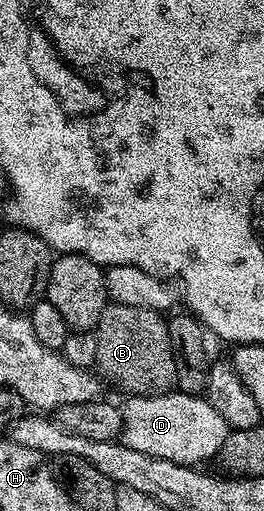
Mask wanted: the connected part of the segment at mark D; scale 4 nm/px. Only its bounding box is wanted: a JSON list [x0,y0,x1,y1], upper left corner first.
[121,392,231,467]

